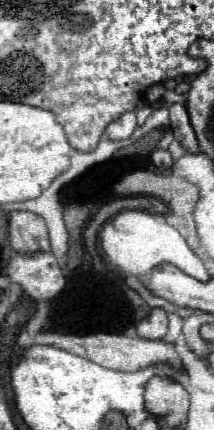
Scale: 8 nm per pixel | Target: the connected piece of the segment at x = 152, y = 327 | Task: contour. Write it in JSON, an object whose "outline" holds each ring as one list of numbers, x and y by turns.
{"outline":[[154,307,146,319,136,325,138,337,144,339,162,339,168,331,168,313,160,307]]}

